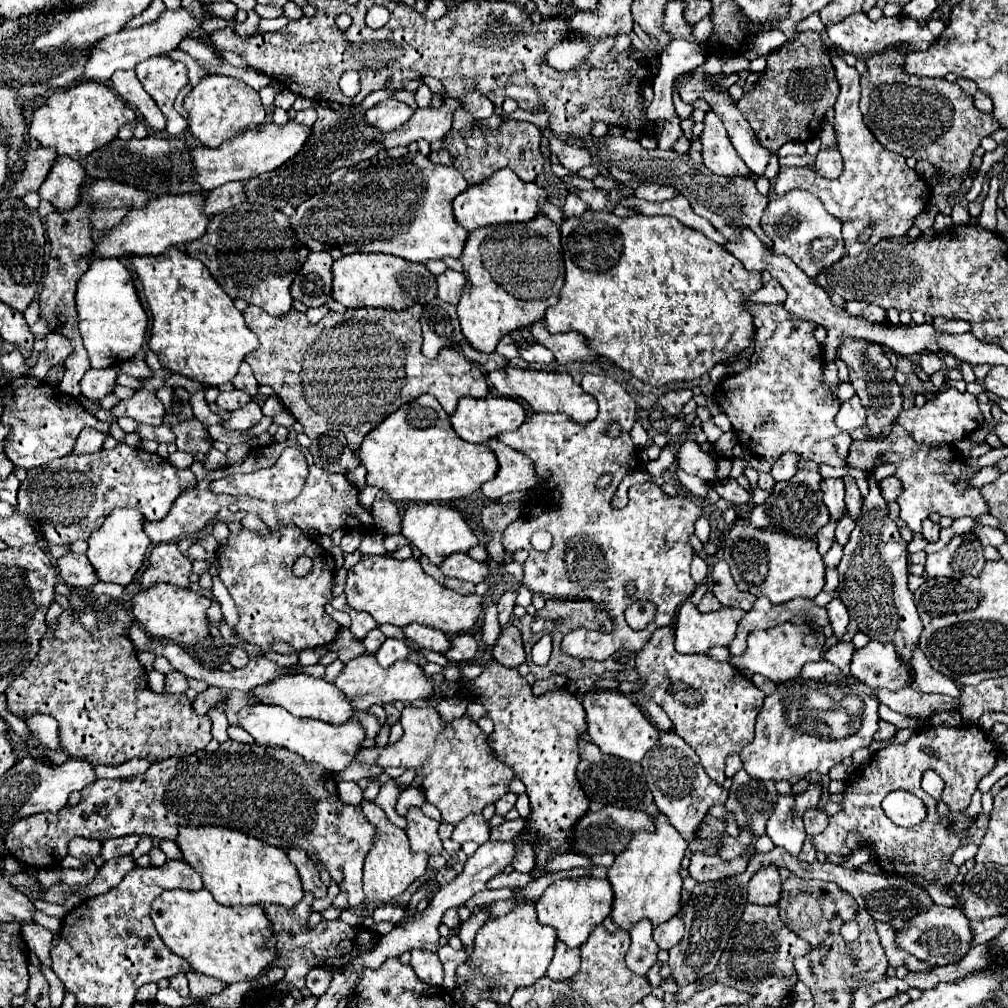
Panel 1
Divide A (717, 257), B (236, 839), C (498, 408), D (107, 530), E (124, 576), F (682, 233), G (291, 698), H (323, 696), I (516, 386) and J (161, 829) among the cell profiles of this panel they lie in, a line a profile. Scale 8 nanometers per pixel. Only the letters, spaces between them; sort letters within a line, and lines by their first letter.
A F
B
C
D E
G H
I
J

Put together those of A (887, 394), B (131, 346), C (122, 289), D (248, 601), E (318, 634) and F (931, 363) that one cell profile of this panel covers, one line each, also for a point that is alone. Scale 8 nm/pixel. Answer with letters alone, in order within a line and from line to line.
A
B C
D E
F

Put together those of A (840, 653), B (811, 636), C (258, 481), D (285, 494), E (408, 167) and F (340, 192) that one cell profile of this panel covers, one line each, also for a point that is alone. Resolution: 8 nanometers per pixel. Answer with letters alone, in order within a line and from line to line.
A
B
C D
E F

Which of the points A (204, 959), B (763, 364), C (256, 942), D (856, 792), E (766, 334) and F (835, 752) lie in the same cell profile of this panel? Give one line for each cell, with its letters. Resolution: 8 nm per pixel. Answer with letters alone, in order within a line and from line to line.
A C
B E
D
F

